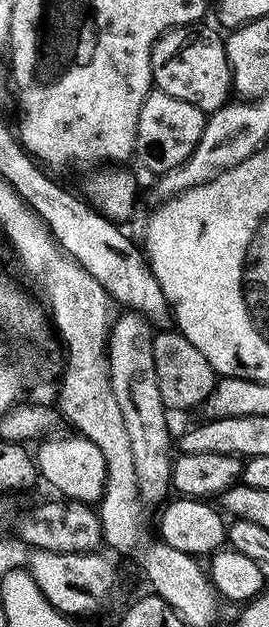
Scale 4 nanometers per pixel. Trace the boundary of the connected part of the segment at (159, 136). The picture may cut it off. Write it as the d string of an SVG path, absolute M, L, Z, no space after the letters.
M156 89L150 91L147 101L143 101L143 109L139 109L139 129L133 150L136 162L141 162L153 177L183 166L199 145L206 118L206 112L187 105L187 101L179 101L179 97L167 97L167 93Z

